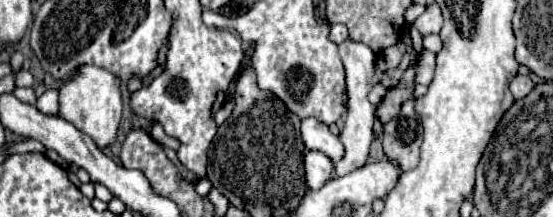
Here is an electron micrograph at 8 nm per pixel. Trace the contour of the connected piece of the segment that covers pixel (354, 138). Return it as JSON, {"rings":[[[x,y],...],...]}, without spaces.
{"rings":[[[346,40],[340,44],[340,58],[346,70],[346,96],[348,96],[348,116],[344,122],[344,128],[340,132],[340,140],[346,148],[344,158],[336,164],[336,174],[338,176],[346,176],[352,170],[358,170],[366,164],[368,158],[368,150],[370,150],[370,142],[374,140],[374,132],[372,132],[372,124],[374,124],[374,108],[368,100],[368,92],[382,80],[382,70],[376,64],[376,54],[366,46],[366,44],[358,44],[354,40]]]}

